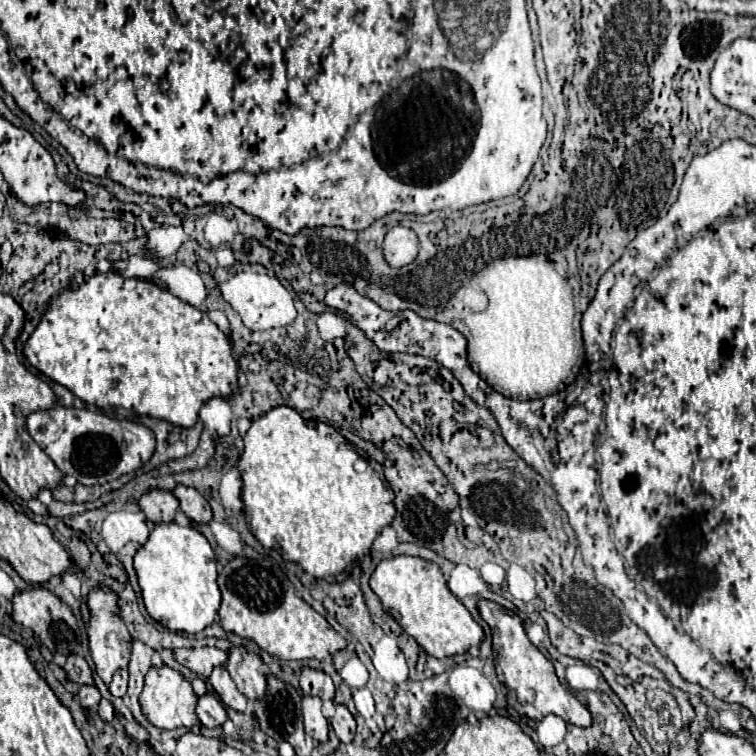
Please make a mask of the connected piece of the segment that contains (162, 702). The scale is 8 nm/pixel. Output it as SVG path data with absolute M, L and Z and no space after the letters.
M161 666L161 668L151 668L145 676L145 688L139 696L141 708L143 712L149 716L151 724L157 728L165 728L165 730L173 730L179 726L195 726L197 724L197 716L195 716L195 704L197 704L197 696L191 688L191 684L173 668L169 666Z

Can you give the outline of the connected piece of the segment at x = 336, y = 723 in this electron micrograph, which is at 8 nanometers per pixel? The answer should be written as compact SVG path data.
M339 704L337 710L335 710L335 716L331 718L331 726L335 730L335 736L341 740L341 742L351 742L353 736L355 736L355 720L351 716L351 712Z

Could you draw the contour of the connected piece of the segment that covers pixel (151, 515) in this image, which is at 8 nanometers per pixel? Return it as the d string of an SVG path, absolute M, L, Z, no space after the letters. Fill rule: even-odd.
M149 490L139 498L139 508L145 512L147 520L161 524L161 522L173 522L175 512L179 510L179 502L169 490Z

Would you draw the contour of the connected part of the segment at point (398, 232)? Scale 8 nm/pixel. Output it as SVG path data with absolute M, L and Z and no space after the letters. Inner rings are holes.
M395 226L387 232L383 242L383 254L389 266L401 268L405 264L411 264L417 256L417 250L419 250L419 240L413 230Z

